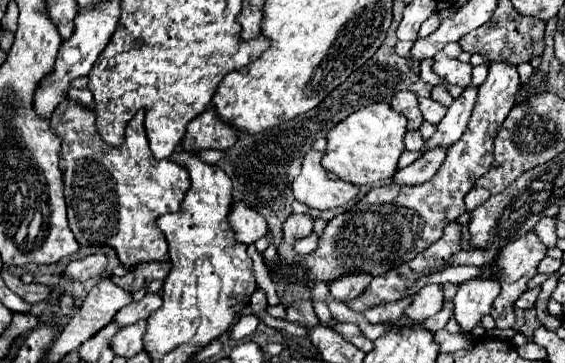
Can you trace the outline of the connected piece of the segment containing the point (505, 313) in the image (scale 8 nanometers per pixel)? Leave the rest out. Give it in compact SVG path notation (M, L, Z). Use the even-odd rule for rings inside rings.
M528 232L524 234L522 238L514 240L514 242L508 242L500 254L498 254L498 260L496 264L500 266L500 274L498 274L498 280L500 280L500 296L494 300L492 304L492 312L490 316L494 318L496 322L496 328L512 328L516 316L514 316L514 302L518 300L518 296L526 290L526 282L536 274L536 266L538 262L546 256L546 246L540 242L540 238L536 236L536 232Z

